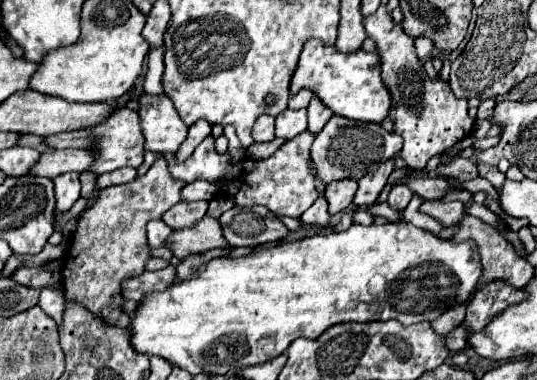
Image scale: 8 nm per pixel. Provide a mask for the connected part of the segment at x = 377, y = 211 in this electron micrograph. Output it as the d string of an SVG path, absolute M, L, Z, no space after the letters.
M386 201L384 203L376 203L376 205L370 205L368 207L368 213L372 217L386 217L388 221L398 221L402 217L402 213L396 213Z

